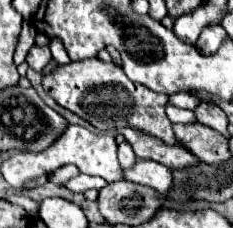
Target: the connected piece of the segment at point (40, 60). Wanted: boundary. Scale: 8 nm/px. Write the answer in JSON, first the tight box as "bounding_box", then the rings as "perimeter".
{"bounding_box":[27,46,51,72],"perimeter":[[[33,46],[27,54],[27,64],[35,70],[35,72],[41,72],[43,66],[51,60],[51,52],[49,52],[49,46]]]}

